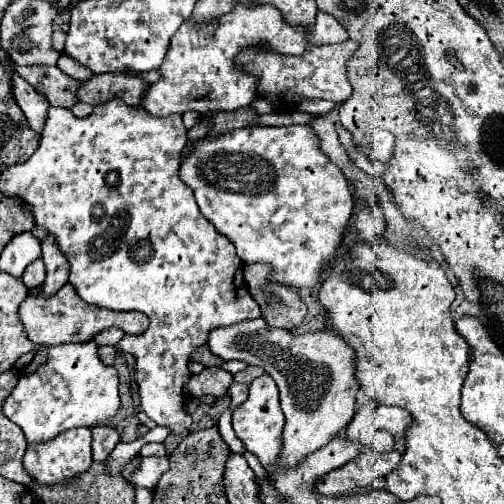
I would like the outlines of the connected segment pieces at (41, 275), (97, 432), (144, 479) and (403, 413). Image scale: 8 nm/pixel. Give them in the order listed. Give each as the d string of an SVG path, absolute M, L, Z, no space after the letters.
M37 258L35 262L31 262L27 268L25 268L25 274L23 274L23 282L27 288L37 288L45 282L45 276L47 276L47 270L45 270L45 264L41 258Z
M111 426L93 428L93 462L103 462L109 452L117 446L119 432Z
M141 458L141 466L139 470L133 474L133 484L143 486L153 490L157 480L161 478L161 474L167 468L167 458Z
M377 406L375 408L375 426L389 432L395 440L403 440L407 428L413 424L411 422L411 412L405 408L391 408L391 406Z

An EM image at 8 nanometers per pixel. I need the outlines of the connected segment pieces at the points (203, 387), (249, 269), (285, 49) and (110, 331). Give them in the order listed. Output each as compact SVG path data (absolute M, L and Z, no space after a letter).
M217 366L205 368L203 376L191 376L189 380L189 392L199 396L199 394L211 394L211 396L225 396L229 384L233 382L233 376Z
M255 262L245 264L245 282L251 292L251 298L259 304L261 316L273 328L293 330L297 328L305 314L307 306L299 296L299 290L271 278L271 264Z
M237 6L227 16L221 16L215 26L215 34L197 32L193 24L181 24L175 36L171 38L171 46L167 56L159 68L161 78L147 86L143 94L143 108L153 116L169 116L183 114L187 110L195 110L199 114L207 112L231 112L237 108L249 106L257 92L257 78L235 70L233 58L243 46L267 46L281 54L301 54L305 44L333 44L347 40L345 28L329 14L319 12L315 28L305 36L305 28L291 28L281 20L281 14L273 6L253 6L243 8Z
M107 328L103 332L99 332L93 340L97 346L115 346L121 338L123 338L123 330L121 328Z

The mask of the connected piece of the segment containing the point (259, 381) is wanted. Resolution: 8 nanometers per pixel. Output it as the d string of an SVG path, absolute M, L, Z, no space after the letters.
M267 374L255 378L249 386L249 396L243 404L233 410L233 430L237 438L245 444L249 452L253 452L263 466L273 468L273 460L277 460L277 450L281 448L281 428L285 424L281 406L279 406L279 392L273 378Z

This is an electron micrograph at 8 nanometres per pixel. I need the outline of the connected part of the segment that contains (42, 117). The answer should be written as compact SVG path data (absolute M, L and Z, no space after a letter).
M13 72L13 94L33 132L41 134L47 120L47 112L51 108L47 98L39 94L31 84L27 84L17 72Z

